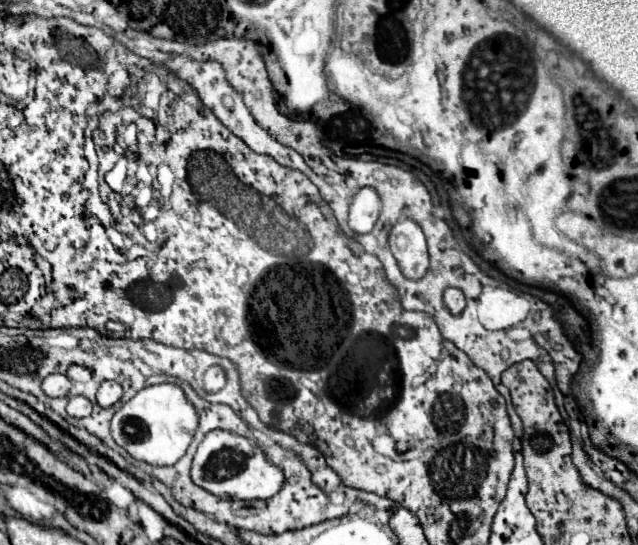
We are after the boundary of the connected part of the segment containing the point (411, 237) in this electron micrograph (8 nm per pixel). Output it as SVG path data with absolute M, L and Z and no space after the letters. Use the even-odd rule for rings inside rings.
M400 220L390 230L390 250L406 278L418 280L428 270L428 248L422 228L414 220Z

